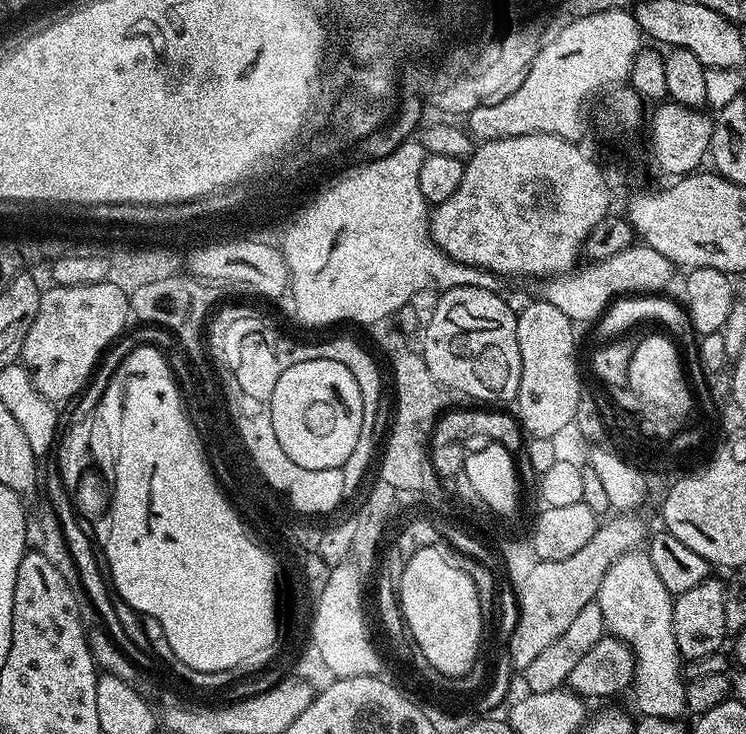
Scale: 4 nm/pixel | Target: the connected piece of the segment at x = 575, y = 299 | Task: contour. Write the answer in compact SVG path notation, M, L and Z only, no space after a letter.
M633 242L626 250L610 254L610 258L584 262L561 272L559 276L541 279L538 296L550 302L550 306L558 306L558 310L562 310L562 314L566 314L566 318L577 325L591 325L599 320L613 300L619 300L621 296L663 293L667 289L664 287L672 280L672 272L674 265L666 258L666 254L658 254L658 250L649 244Z

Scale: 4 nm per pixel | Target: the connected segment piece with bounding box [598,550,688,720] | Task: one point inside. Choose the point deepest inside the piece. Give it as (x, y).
(636, 608)

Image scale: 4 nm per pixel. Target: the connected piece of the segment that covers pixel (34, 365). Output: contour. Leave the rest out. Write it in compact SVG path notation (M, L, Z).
M107 280L86 286L52 286L41 295L38 314L34 318L34 326L30 326L30 334L26 334L22 363L32 373L32 381L46 400L61 402L71 401L84 391L85 384L92 379L92 373L100 362L106 349L121 335L124 323L130 320L130 296L127 291Z

